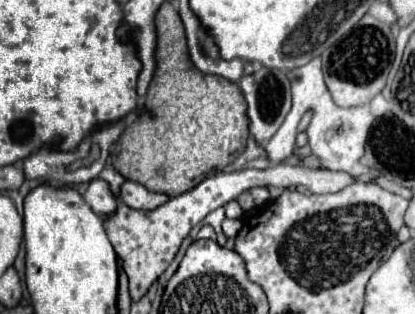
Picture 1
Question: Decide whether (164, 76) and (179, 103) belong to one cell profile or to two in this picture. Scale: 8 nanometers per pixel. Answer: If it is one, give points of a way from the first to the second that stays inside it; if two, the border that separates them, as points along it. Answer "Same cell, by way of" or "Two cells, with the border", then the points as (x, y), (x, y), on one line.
Same cell, by way of (167, 91)

